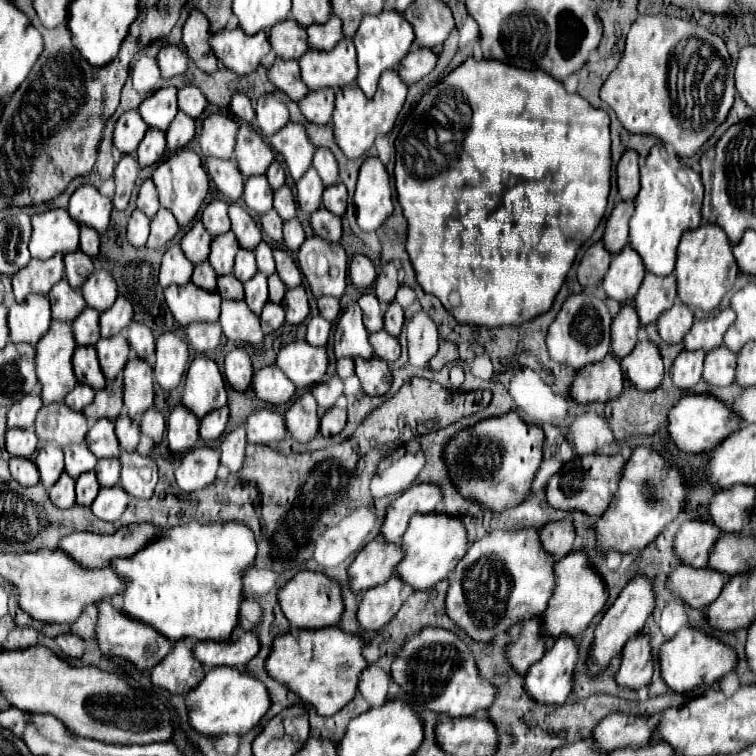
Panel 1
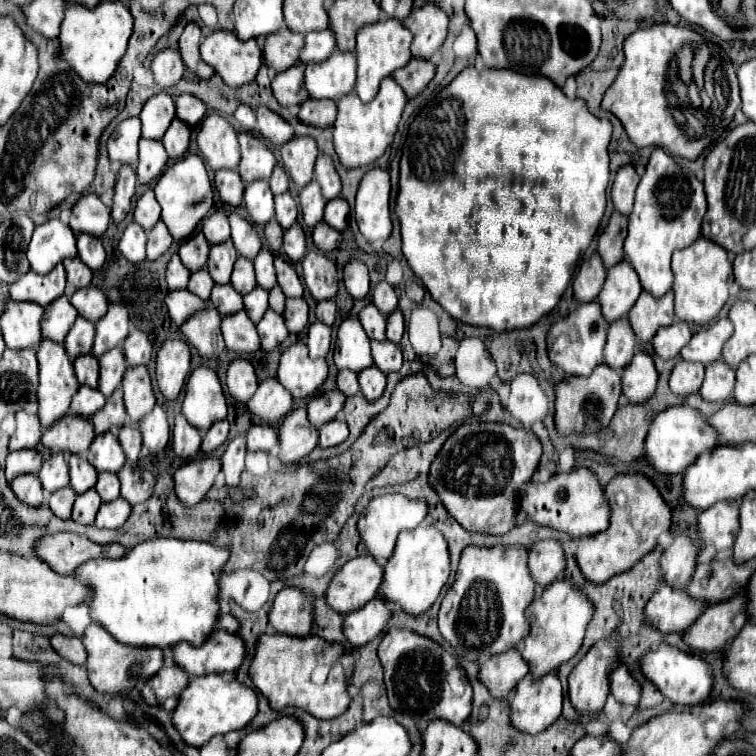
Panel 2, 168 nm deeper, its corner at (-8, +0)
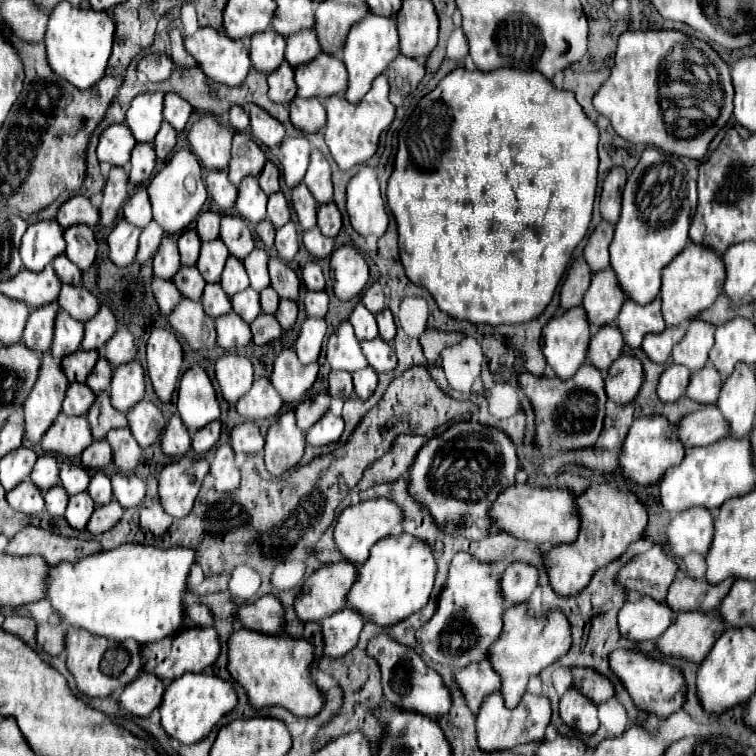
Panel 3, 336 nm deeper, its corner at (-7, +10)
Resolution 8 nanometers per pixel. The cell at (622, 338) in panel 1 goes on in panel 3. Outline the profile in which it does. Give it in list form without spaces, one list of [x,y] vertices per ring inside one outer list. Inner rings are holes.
[[[604,325],[600,329],[596,329],[590,347],[588,347],[588,357],[586,361],[596,365],[602,373],[608,371],[608,367],[612,365],[612,361],[616,361],[622,353],[624,347],[624,337],[620,333],[618,327],[614,325]]]

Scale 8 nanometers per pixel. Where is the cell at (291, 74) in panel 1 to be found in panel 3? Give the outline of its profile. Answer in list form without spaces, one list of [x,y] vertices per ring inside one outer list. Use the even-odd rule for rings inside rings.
[[[284,61],[276,71],[272,71],[268,75],[268,97],[274,103],[282,103],[288,105],[294,97],[296,97],[296,81],[294,81],[294,67],[288,65],[288,61]]]

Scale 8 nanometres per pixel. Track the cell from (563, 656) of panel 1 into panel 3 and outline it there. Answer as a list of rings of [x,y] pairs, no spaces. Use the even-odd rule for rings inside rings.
[[[500,691],[488,695],[484,699],[484,705],[480,707],[478,719],[476,719],[476,729],[478,729],[478,745],[482,751],[504,751],[504,749],[512,749],[516,745],[522,743],[530,743],[530,741],[540,741],[544,739],[544,731],[546,725],[552,717],[552,707],[550,707],[550,699],[544,695],[532,695],[526,693],[520,701],[518,707],[508,709],[504,705],[504,697]]]

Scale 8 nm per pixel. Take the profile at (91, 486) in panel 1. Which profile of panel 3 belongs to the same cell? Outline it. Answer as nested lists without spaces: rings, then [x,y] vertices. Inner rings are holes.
[[[84,491],[84,493],[78,493],[78,495],[70,497],[70,503],[68,503],[68,509],[66,509],[64,517],[74,529],[84,529],[92,511],[94,511],[94,501],[88,495],[88,491]]]

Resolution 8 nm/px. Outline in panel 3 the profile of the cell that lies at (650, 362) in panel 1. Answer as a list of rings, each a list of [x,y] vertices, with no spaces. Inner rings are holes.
[[[620,355],[606,373],[606,393],[614,403],[630,403],[636,399],[644,383],[642,361],[634,355]]]

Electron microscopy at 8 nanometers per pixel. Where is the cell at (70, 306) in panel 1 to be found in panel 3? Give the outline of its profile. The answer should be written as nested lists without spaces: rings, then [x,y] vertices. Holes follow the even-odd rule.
[[[52,303],[52,305],[42,305],[40,309],[34,309],[30,313],[26,329],[24,329],[24,337],[22,337],[24,345],[28,345],[30,349],[36,349],[40,353],[50,349],[58,309],[60,309],[60,305]]]

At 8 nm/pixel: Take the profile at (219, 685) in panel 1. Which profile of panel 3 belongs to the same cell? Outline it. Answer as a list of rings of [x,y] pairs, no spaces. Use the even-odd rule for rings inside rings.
[[[184,673],[184,677],[178,677],[166,687],[164,699],[160,703],[160,723],[166,729],[166,733],[184,743],[192,745],[200,739],[204,739],[214,725],[222,719],[222,715],[230,713],[238,703],[236,689],[230,681],[218,677],[216,673]]]

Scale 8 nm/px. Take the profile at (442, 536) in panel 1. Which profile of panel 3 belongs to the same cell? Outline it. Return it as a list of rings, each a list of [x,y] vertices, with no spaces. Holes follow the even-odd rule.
[[[408,533],[380,539],[370,553],[370,559],[360,567],[358,581],[348,593],[348,601],[362,615],[370,615],[378,625],[392,625],[420,611],[432,593],[436,577],[434,549]]]

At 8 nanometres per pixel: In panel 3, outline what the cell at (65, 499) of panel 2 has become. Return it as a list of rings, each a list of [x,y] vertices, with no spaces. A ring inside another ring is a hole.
[[[56,485],[44,493],[44,501],[46,501],[46,511],[52,517],[62,517],[68,507],[68,493],[62,485]]]

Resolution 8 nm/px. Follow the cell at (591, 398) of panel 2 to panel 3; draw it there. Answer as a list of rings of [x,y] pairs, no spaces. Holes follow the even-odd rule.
[[[586,363],[578,369],[572,379],[560,377],[538,377],[532,373],[520,373],[520,387],[528,395],[536,411],[536,443],[544,449],[544,455],[550,457],[560,449],[578,449],[592,447],[602,431],[606,415],[606,391],[602,371]]]

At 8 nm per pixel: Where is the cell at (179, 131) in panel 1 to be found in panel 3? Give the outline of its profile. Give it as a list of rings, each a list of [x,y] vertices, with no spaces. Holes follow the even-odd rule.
[[[164,121],[158,135],[156,135],[156,139],[154,139],[154,149],[156,149],[158,159],[164,161],[172,153],[174,145],[176,145],[176,137],[178,137],[178,131],[170,123]]]

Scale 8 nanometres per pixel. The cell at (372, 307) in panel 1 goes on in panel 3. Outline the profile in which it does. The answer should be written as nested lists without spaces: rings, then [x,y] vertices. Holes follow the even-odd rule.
[[[358,303],[356,309],[352,311],[352,315],[350,315],[350,323],[354,325],[356,337],[358,337],[360,341],[364,341],[364,339],[376,339],[376,337],[378,337],[376,317],[374,317],[362,303]]]

